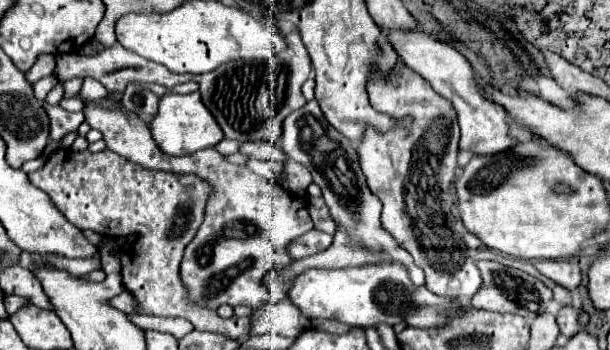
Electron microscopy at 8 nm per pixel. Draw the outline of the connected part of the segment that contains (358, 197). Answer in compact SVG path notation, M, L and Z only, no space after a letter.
M310 100L306 106L292 112L284 120L282 148L292 160L304 164L310 170L312 180L322 188L322 196L336 222L336 234L332 246L326 252L296 260L290 268L286 268L286 272L272 270L266 278L268 288L274 290L278 288L278 284L290 282L296 274L302 274L308 268L350 268L350 266L366 266L366 264L382 264L382 262L402 264L416 286L424 284L424 272L414 264L412 256L404 252L404 248L400 248L394 236L390 236L390 232L382 228L380 222L382 204L366 184L366 176L362 174L356 148L346 136L342 136L336 128L326 124L326 118L316 100Z

